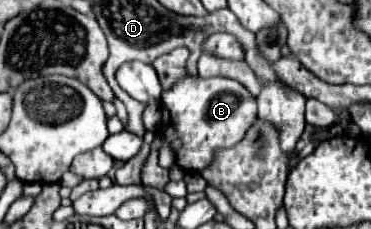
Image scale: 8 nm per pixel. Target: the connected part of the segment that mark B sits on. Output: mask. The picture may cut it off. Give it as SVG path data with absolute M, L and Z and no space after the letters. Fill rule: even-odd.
M181 78L171 90L163 92L161 102L165 104L163 124L157 133L161 135L155 136L141 174L143 184L155 188L158 184L163 189L170 181L169 170L158 164L161 137L171 144L177 166L183 170L201 172L211 166L215 150L239 144L257 120L257 98L245 90L241 82L231 78Z

